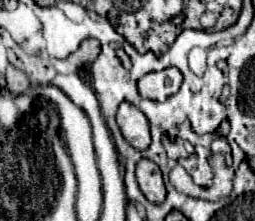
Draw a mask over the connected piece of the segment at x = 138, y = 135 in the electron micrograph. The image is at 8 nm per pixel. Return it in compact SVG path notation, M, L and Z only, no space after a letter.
M122 102L116 114L116 122L122 130L122 136L136 150L144 150L150 146L150 124L148 118L130 102Z

